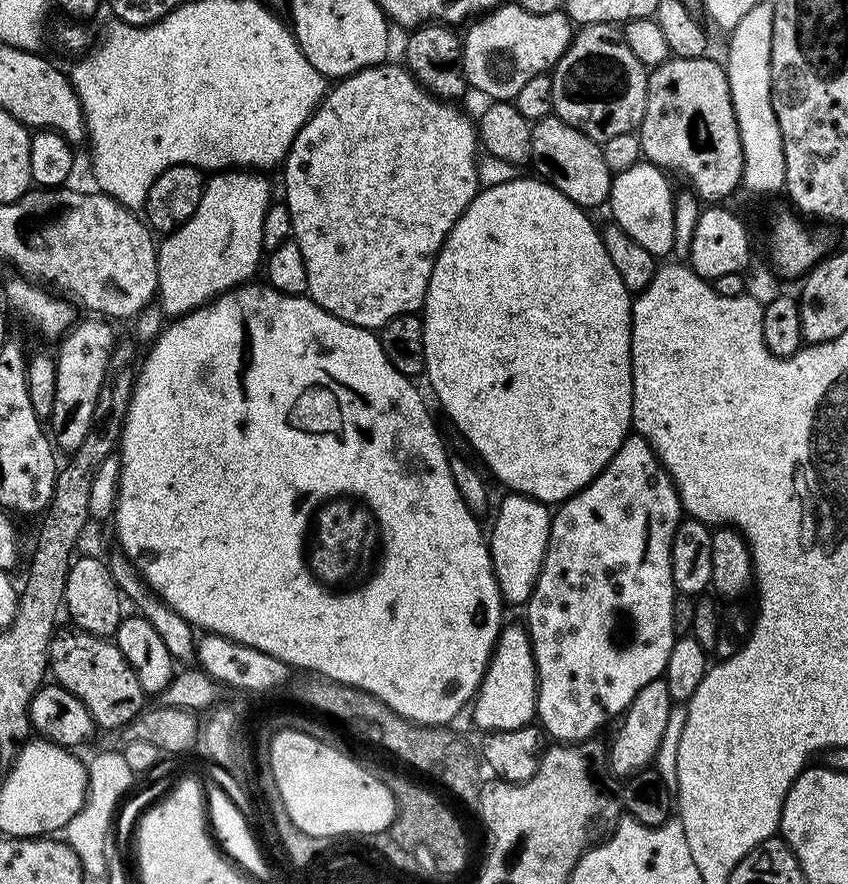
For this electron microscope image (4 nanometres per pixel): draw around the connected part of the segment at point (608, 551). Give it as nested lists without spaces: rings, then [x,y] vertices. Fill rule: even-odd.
[[[629,434],[625,438],[618,454],[610,458],[608,465],[582,491],[574,493],[569,500],[565,500],[555,509],[544,565],[526,605],[528,611],[526,627],[536,663],[536,720],[547,735],[549,732],[556,739],[553,741],[579,745],[581,743],[579,740],[594,735],[611,716],[619,717],[627,712],[634,694],[638,694],[642,686],[663,677],[670,658],[670,650],[678,638],[678,633],[674,630],[674,598],[678,591],[671,573],[671,546],[681,521],[680,495],[676,493],[676,487],[672,485],[672,480],[651,446],[635,434]]]

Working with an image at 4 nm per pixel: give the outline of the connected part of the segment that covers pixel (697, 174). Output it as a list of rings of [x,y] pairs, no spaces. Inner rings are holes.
[[[707,55],[698,58],[672,56],[653,67],[648,73],[646,114],[638,129],[643,159],[659,168],[677,172],[688,179],[687,187],[701,201],[724,202],[735,188],[741,187],[743,178],[742,140],[734,106],[731,105],[730,86],[723,63],[715,64]]]

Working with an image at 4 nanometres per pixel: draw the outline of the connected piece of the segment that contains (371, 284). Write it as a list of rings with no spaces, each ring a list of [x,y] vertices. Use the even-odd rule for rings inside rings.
[[[385,62],[376,64],[353,76],[345,76],[339,82],[327,89],[323,100],[311,116],[298,130],[294,142],[290,146],[288,156],[284,159],[284,196],[283,203],[288,205],[292,219],[292,235],[296,244],[302,250],[302,258],[306,258],[307,295],[322,310],[342,318],[359,328],[379,330],[390,318],[398,318],[402,314],[419,313],[424,306],[424,299],[430,286],[430,274],[434,270],[436,255],[442,250],[454,222],[470,206],[470,202],[481,187],[478,178],[476,162],[478,159],[477,125],[473,117],[456,109],[455,103],[441,100],[432,96],[420,83],[415,80],[411,72],[399,63]]]

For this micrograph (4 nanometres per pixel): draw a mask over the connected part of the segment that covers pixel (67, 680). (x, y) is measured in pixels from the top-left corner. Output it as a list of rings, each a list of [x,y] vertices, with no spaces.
[[[57,631],[48,647],[50,676],[61,688],[70,690],[86,710],[90,710],[97,729],[127,728],[129,722],[146,707],[146,694],[138,682],[138,674],[130,670],[130,662],[122,658],[122,650],[111,639],[89,632]]]

